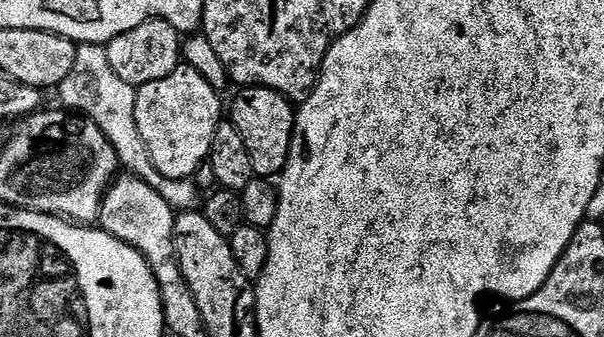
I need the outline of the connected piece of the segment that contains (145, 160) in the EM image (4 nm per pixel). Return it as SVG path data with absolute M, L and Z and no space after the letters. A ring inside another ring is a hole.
M81 43L78 46L76 64L58 87L58 93L63 102L61 105L65 109L90 118L108 136L109 142L116 148L119 165L127 173L144 179L177 211L185 212L199 205L200 192L191 179L172 180L170 177L163 176L163 173L152 163L151 153L148 152L144 138L140 136L139 126L136 124L137 89L116 75L115 69L108 61L105 45Z

